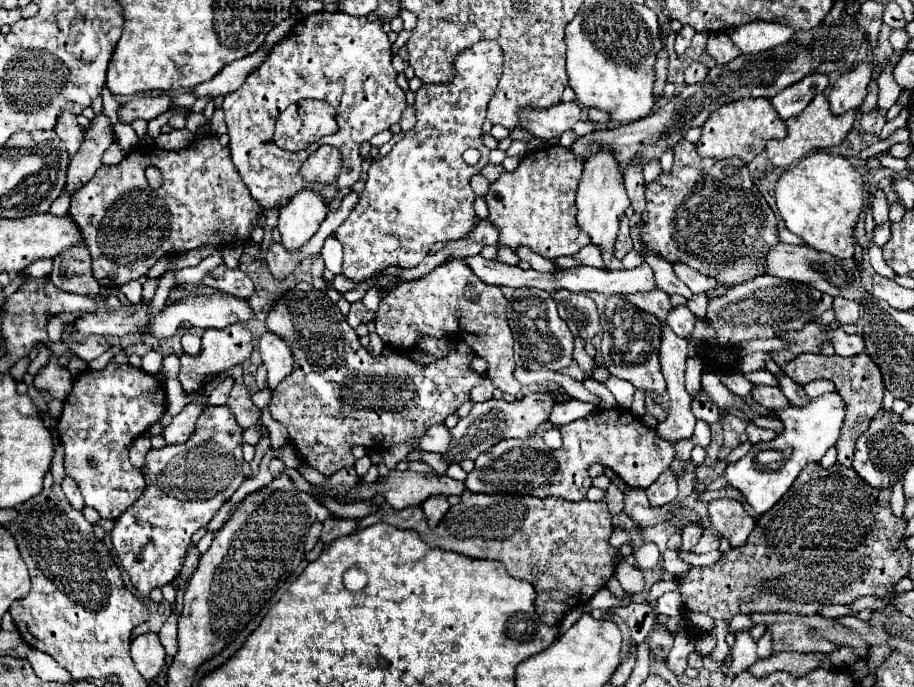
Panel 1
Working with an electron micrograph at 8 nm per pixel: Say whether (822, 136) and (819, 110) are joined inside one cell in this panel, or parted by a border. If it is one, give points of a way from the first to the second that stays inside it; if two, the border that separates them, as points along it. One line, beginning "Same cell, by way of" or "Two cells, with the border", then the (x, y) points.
Same cell, by way of (813, 123)

